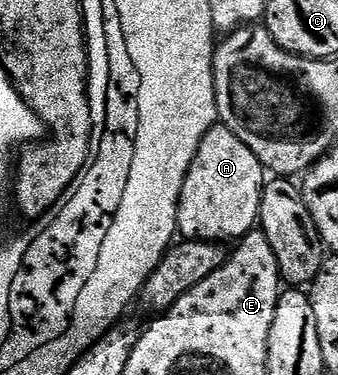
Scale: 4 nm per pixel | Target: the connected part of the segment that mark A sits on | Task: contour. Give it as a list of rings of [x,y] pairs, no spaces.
[[[217,122],[202,138],[186,173],[176,223],[179,235],[184,240],[239,241],[257,227],[265,183],[266,169],[254,150],[234,130]]]

